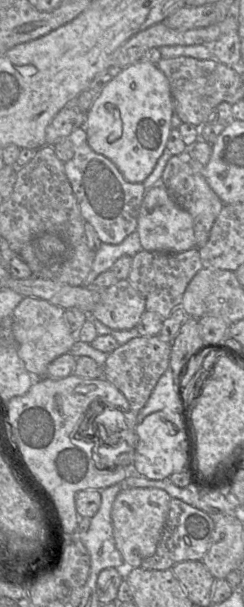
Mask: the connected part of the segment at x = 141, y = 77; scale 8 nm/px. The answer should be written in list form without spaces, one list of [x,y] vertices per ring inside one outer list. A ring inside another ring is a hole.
[[[143,59],[115,72],[86,112],[84,128],[89,146],[110,159],[125,180],[142,183],[166,148],[173,115],[173,98],[161,69]]]

